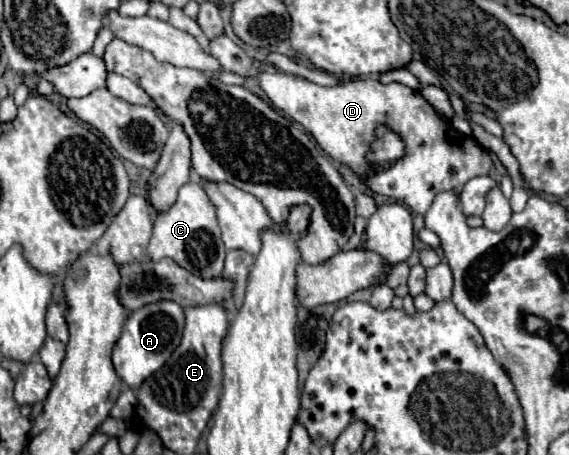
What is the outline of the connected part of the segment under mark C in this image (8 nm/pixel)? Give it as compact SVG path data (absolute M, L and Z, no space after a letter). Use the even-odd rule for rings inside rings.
M186 183L180 189L178 201L170 207L170 211L158 213L154 223L154 233L146 251L152 261L170 257L180 267L202 279L220 277L220 271L224 269L226 247L220 237L220 227L216 223L212 203L208 203L208 197L204 195L204 189L198 183Z

